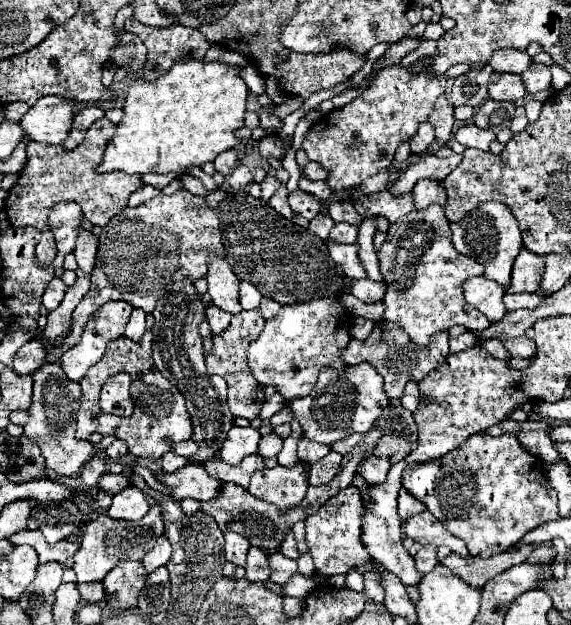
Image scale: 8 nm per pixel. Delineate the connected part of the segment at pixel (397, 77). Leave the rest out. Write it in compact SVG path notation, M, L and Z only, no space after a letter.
M389 65L383 67L373 83L369 85L369 89L365 89L357 99L353 99L349 105L335 109L327 115L323 115L321 119L317 119L309 133L305 135L303 141L303 149L307 151L307 157L311 161L317 161L323 169L329 171L327 183L331 185L331 189L343 191L341 185L347 185L347 189L359 187L367 177L377 175L381 169L389 167L393 163L393 155L397 151L397 147L403 141L409 141L415 133L421 121L427 121L427 115L433 111L433 103L439 95L445 93L447 89L447 77L445 75L411 75L411 67L413 65Z

